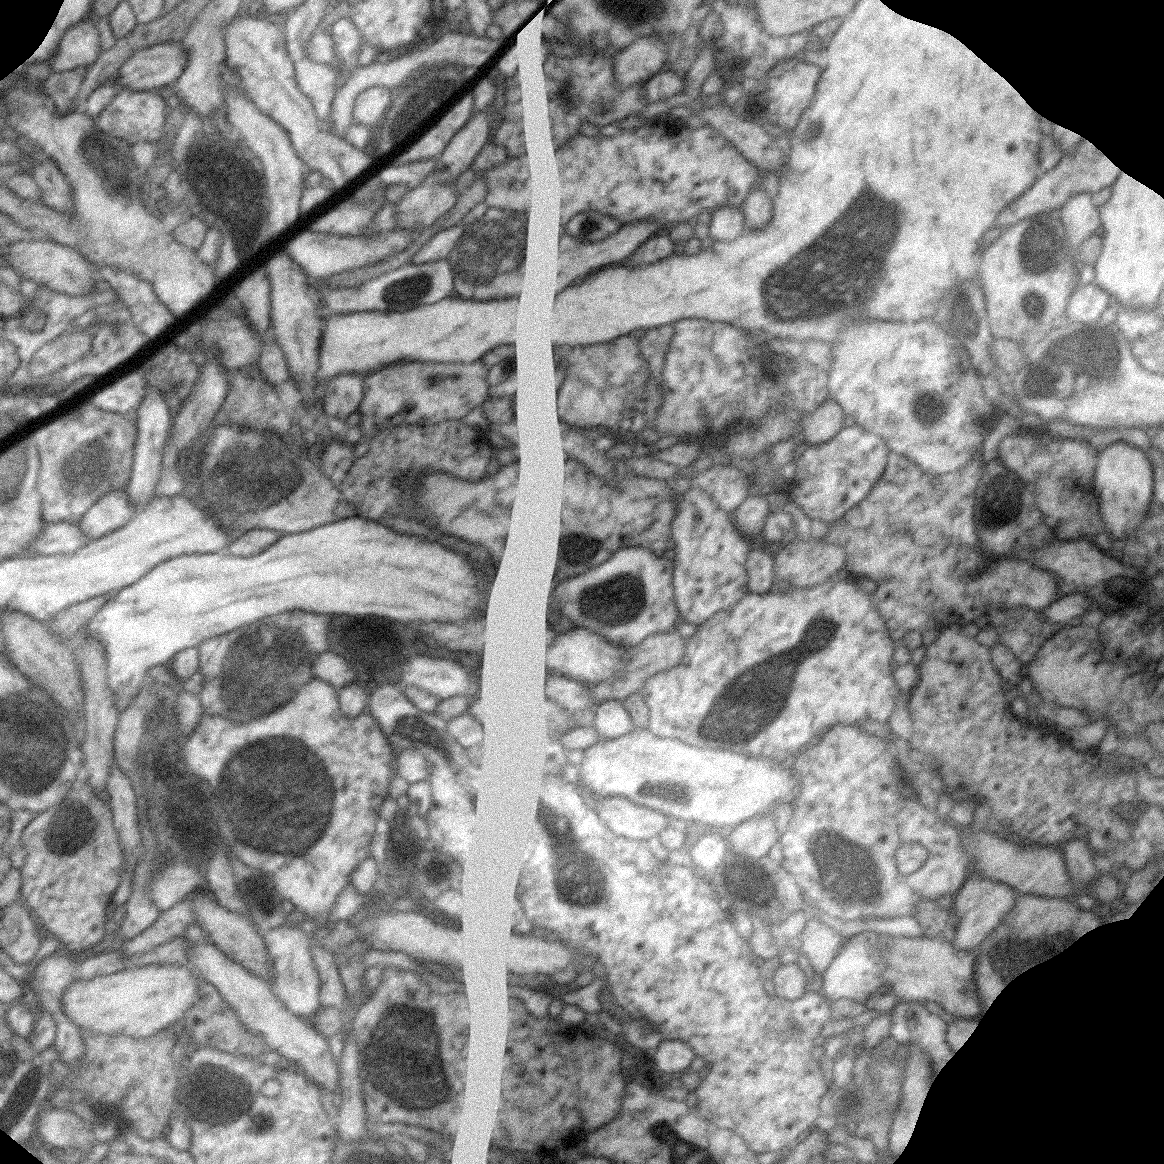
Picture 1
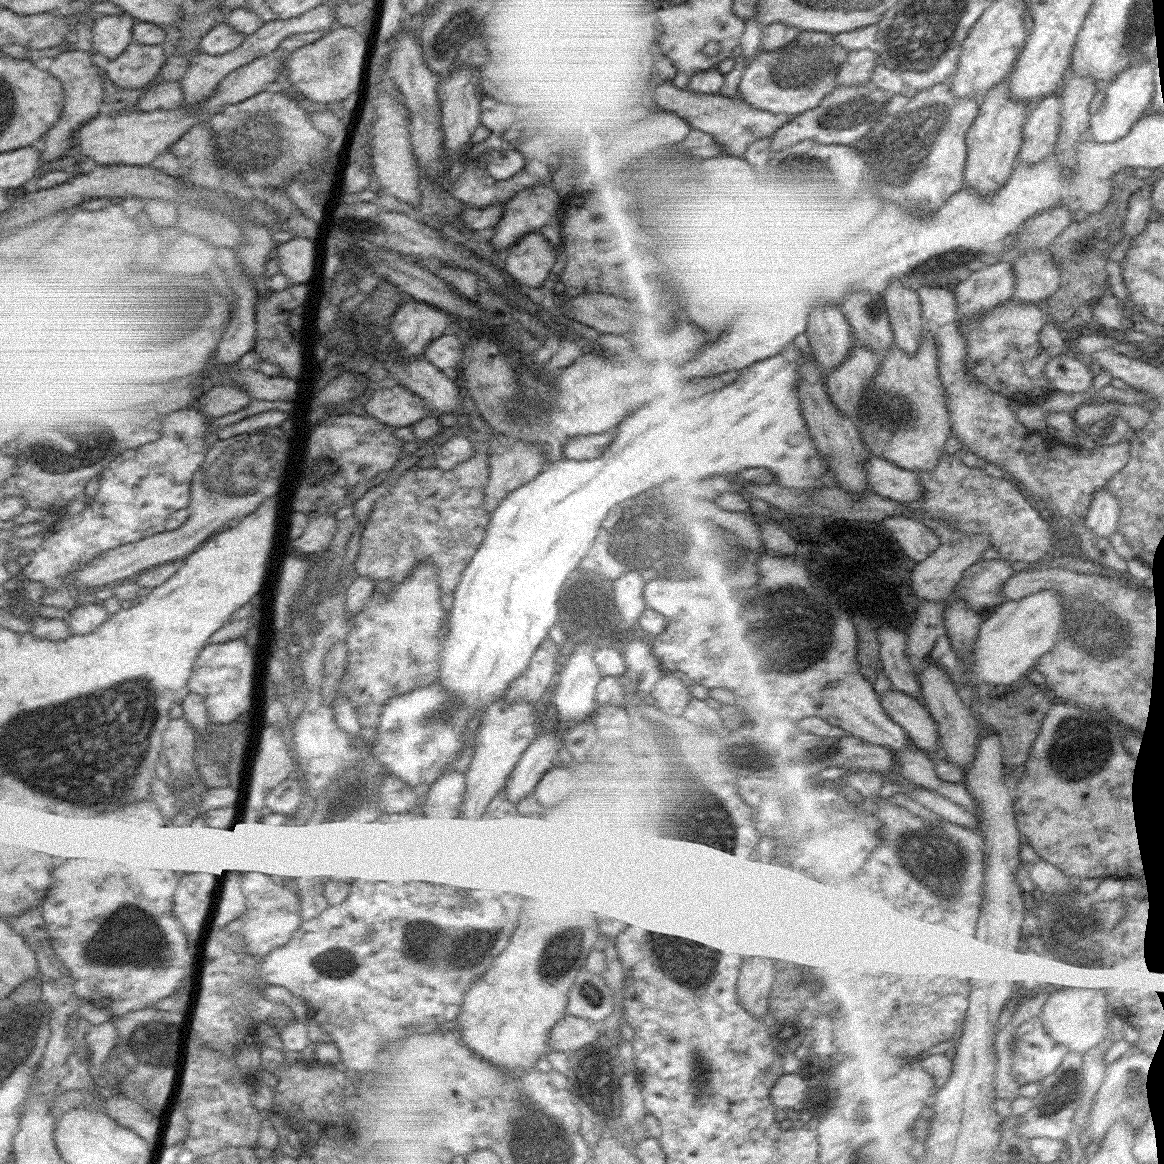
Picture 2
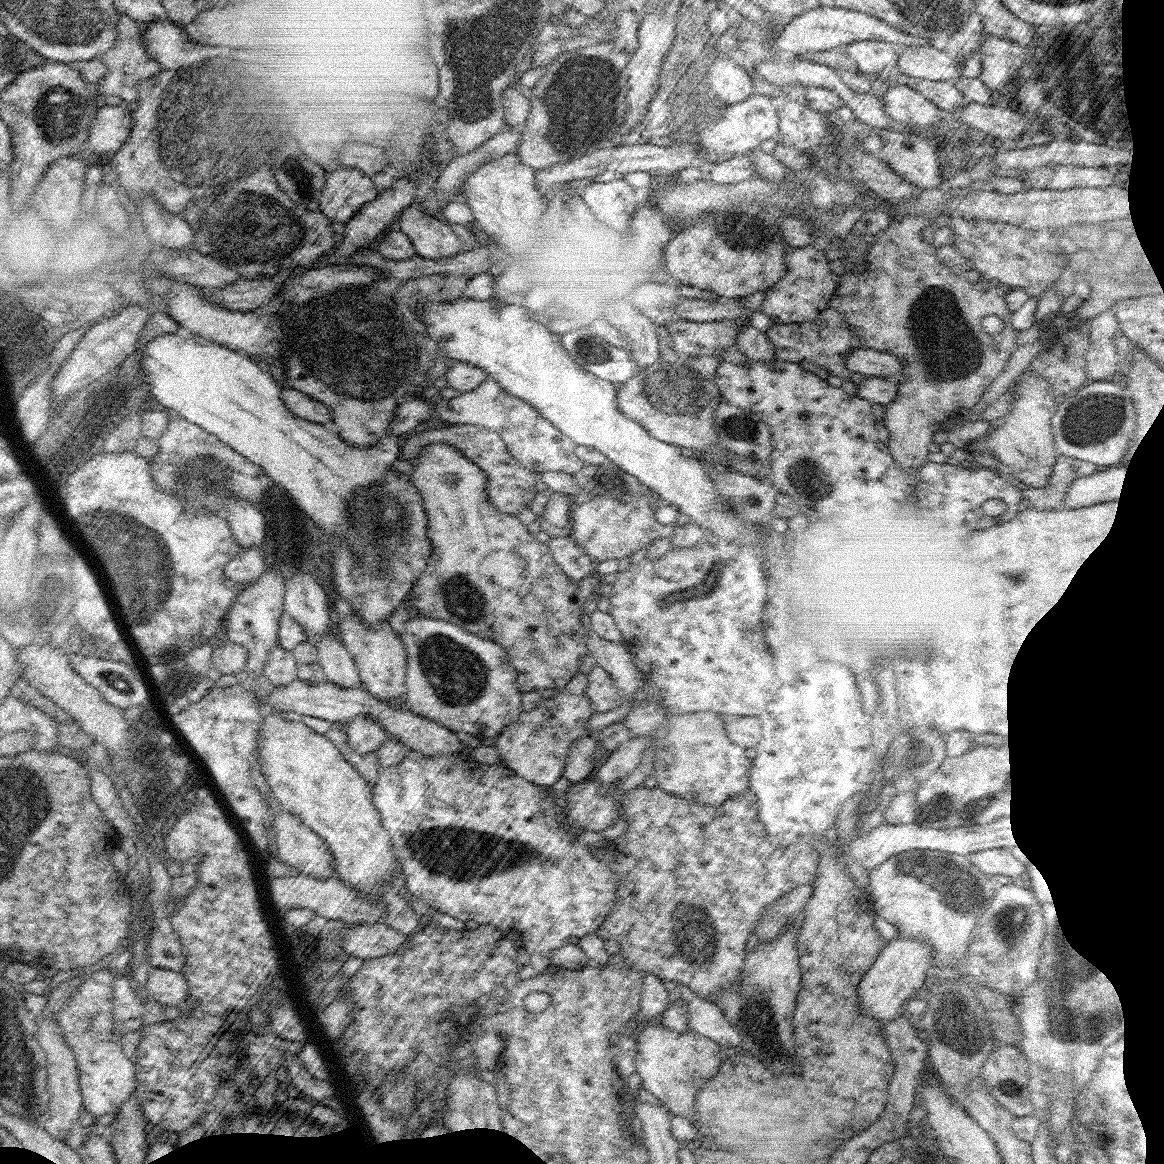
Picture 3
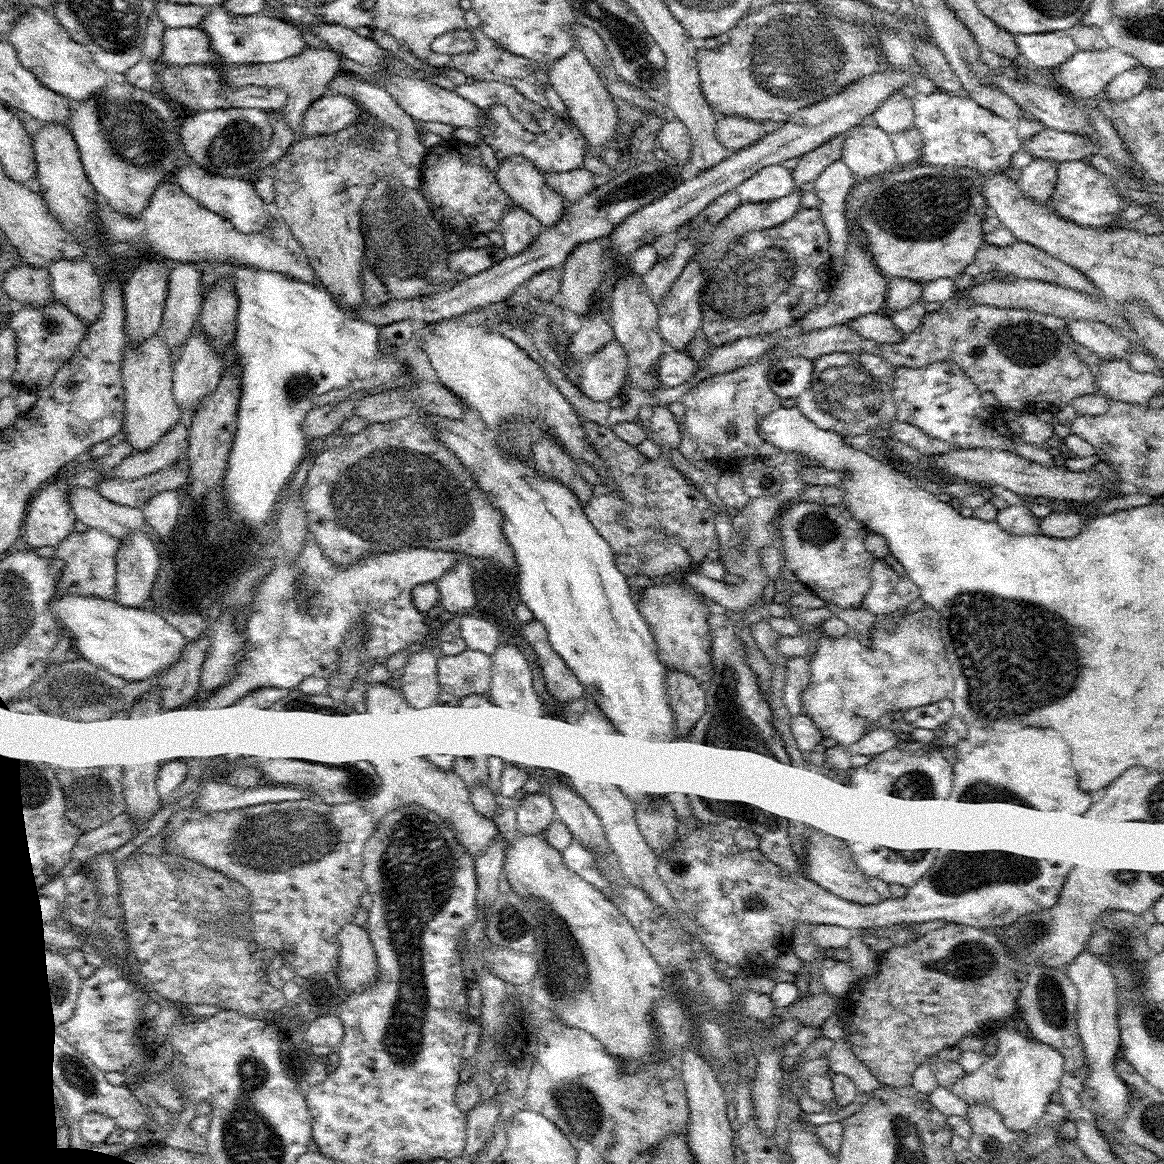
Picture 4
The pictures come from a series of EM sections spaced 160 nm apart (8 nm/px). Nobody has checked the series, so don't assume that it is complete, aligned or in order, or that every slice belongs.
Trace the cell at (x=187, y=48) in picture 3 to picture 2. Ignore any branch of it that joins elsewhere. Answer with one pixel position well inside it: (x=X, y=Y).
(x=661, y=128)

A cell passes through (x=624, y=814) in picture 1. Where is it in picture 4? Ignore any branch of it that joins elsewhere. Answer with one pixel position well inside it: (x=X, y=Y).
(x=302, y=859)

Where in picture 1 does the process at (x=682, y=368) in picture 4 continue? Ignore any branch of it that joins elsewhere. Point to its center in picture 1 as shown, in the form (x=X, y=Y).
(x=345, y=392)

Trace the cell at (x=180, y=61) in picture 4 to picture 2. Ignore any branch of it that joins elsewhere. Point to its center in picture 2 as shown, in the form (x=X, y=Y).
(x=855, y=70)

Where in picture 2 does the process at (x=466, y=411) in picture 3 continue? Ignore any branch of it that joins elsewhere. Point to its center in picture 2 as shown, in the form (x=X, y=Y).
(x=345, y=452)

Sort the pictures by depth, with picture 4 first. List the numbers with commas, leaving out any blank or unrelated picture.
4, 2, 1, 3

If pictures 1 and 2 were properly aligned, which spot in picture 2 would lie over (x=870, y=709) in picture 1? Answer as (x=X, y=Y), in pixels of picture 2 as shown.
(x=378, y=1047)

